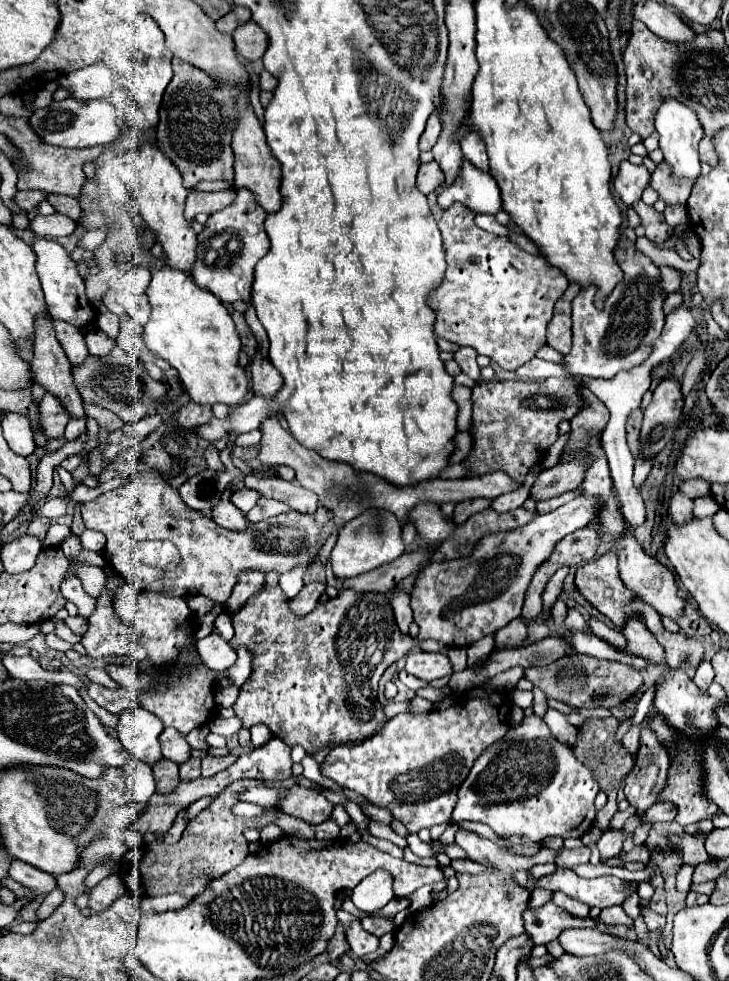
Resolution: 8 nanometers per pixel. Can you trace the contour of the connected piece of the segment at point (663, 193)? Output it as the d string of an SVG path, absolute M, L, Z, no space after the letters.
M666 161L658 163L656 171L652 173L652 181L650 187L658 191L660 199L666 201L666 205L682 205L688 201L690 191L692 191L692 183L686 179L678 179L670 173L670 165L666 165Z

